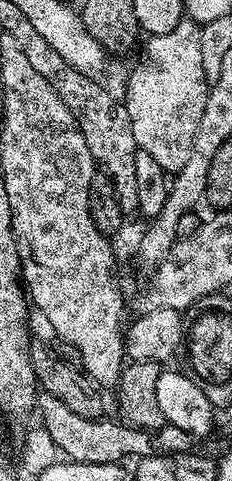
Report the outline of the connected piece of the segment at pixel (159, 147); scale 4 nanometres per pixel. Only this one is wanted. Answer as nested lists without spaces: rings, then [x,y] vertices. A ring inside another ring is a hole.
[[[186,18],[181,20],[168,34],[149,36],[146,39],[145,60],[134,66],[129,81],[125,84],[123,103],[131,118],[138,149],[151,154],[167,174],[177,173],[186,164],[186,159],[190,156],[191,144],[195,139],[195,132],[199,129],[203,108],[207,103],[211,84],[206,80],[206,71],[203,70],[200,33],[200,25]]]

